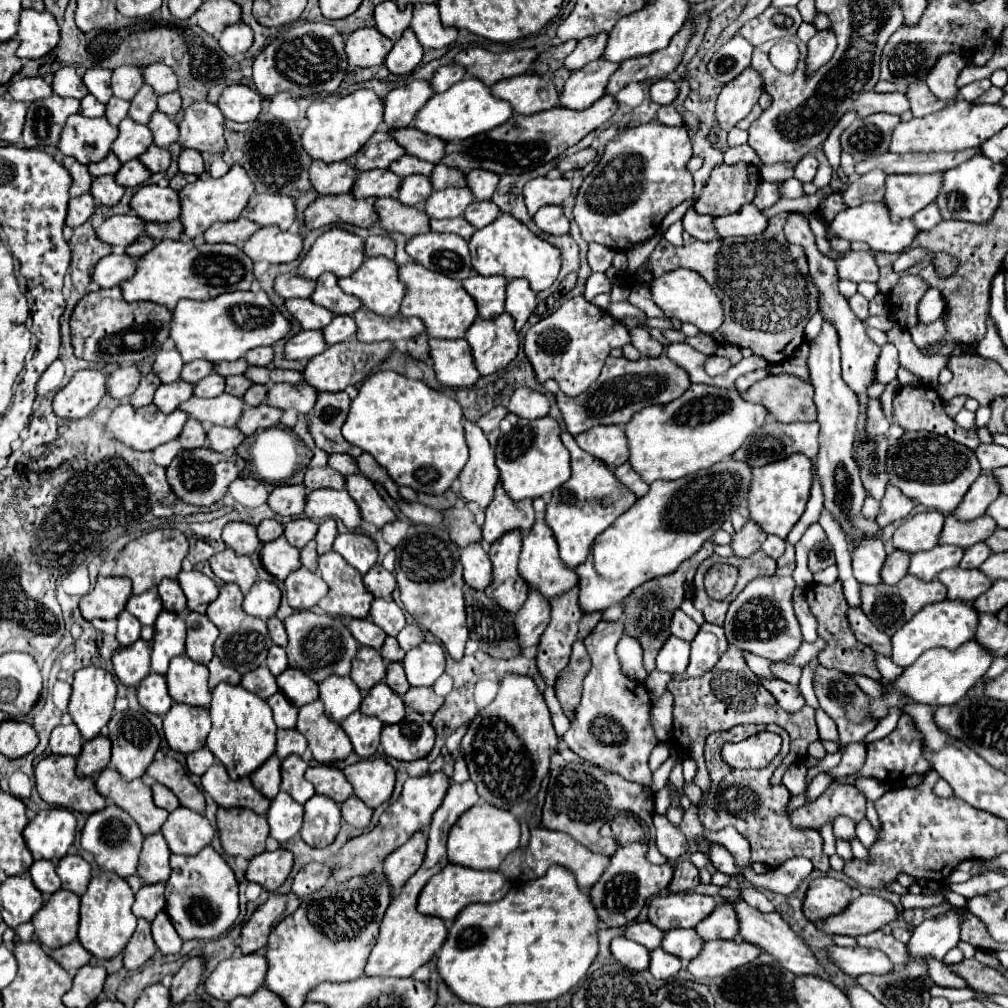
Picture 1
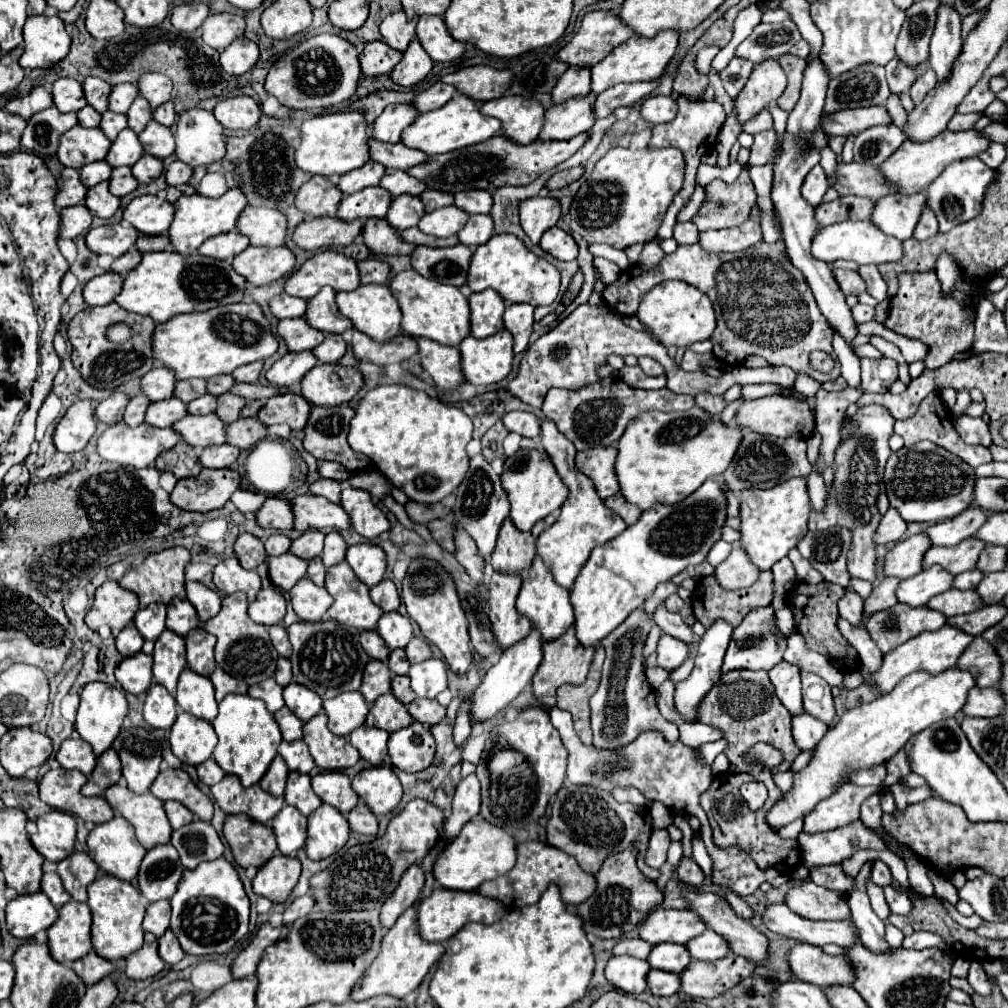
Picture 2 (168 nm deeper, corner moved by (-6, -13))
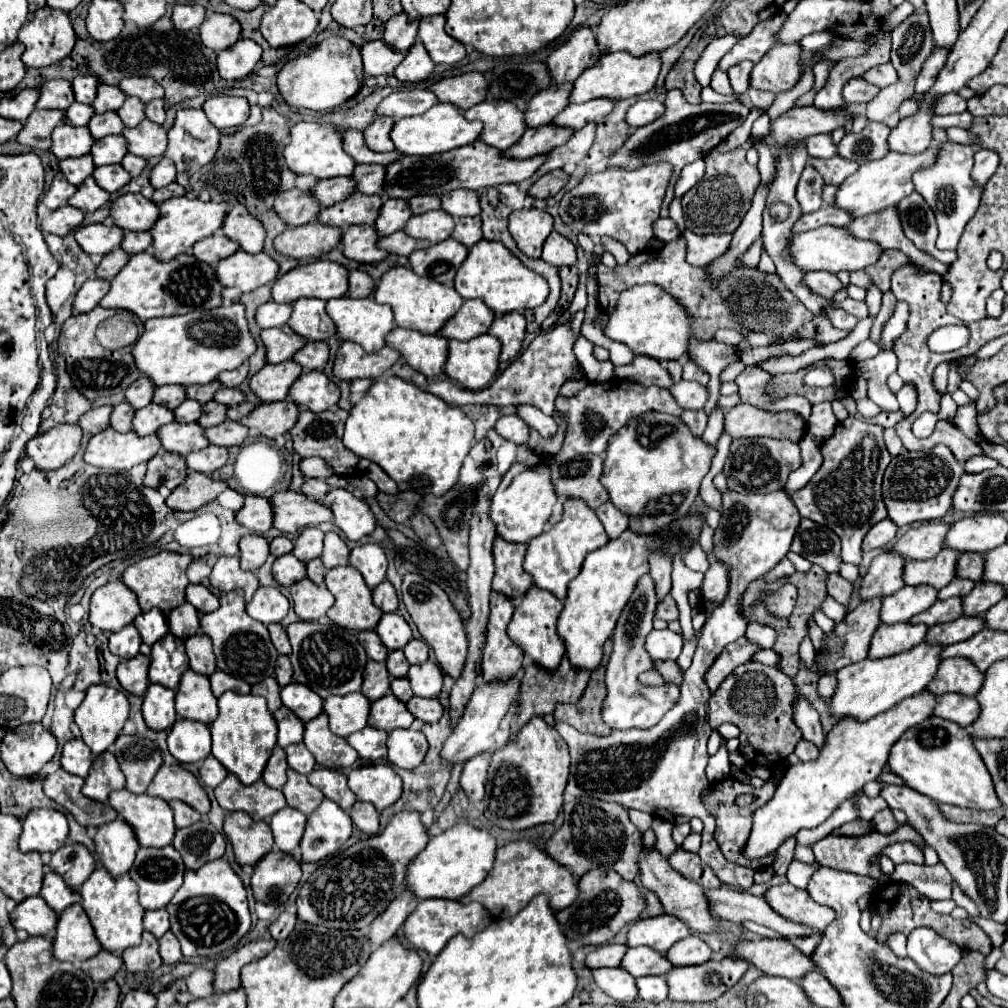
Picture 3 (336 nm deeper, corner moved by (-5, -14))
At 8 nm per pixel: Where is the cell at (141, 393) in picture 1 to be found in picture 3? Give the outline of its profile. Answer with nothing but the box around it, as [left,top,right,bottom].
[109,402,135,432]

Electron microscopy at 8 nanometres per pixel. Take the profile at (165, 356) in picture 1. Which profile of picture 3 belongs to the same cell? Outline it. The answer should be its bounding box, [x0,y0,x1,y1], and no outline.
[125,376,155,410]

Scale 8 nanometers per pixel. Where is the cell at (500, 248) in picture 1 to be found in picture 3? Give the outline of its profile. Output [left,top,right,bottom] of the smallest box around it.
[455,240,549,316]

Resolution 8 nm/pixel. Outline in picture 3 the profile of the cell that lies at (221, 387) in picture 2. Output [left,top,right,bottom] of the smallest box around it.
[185,380,221,404]

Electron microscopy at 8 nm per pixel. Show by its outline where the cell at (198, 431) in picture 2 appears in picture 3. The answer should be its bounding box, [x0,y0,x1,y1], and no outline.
[157,422,209,456]

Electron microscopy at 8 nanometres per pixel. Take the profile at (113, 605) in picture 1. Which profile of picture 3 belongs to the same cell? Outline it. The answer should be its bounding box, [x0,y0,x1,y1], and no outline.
[91,582,141,632]

